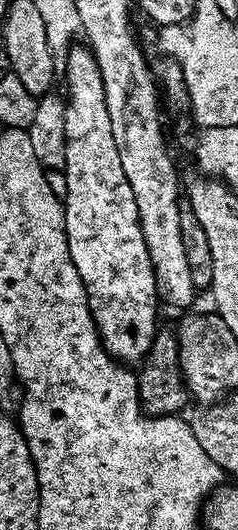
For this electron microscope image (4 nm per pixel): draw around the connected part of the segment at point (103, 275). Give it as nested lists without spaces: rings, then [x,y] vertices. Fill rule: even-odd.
[[[77,44],[70,49],[69,57],[64,65],[63,78],[69,85],[69,98],[65,102],[65,116],[63,119],[63,145],[65,147],[65,161],[63,171],[65,170],[65,192],[63,191],[63,203],[66,220],[66,238],[67,248],[71,252],[71,260],[75,264],[75,272],[85,285],[85,291],[89,297],[89,307],[93,309],[93,319],[97,325],[97,332],[101,335],[101,344],[122,364],[137,364],[149,353],[153,337],[157,335],[159,323],[157,323],[157,306],[159,299],[157,297],[157,281],[155,280],[155,268],[151,264],[151,252],[147,252],[147,240],[143,240],[143,228],[139,220],[139,208],[135,204],[135,192],[131,192],[131,180],[123,176],[123,164],[119,161],[119,148],[115,144],[115,135],[111,132],[111,116],[107,116],[107,96],[103,88],[103,76],[99,72],[99,64],[95,60],[93,51],[84,45]]]

